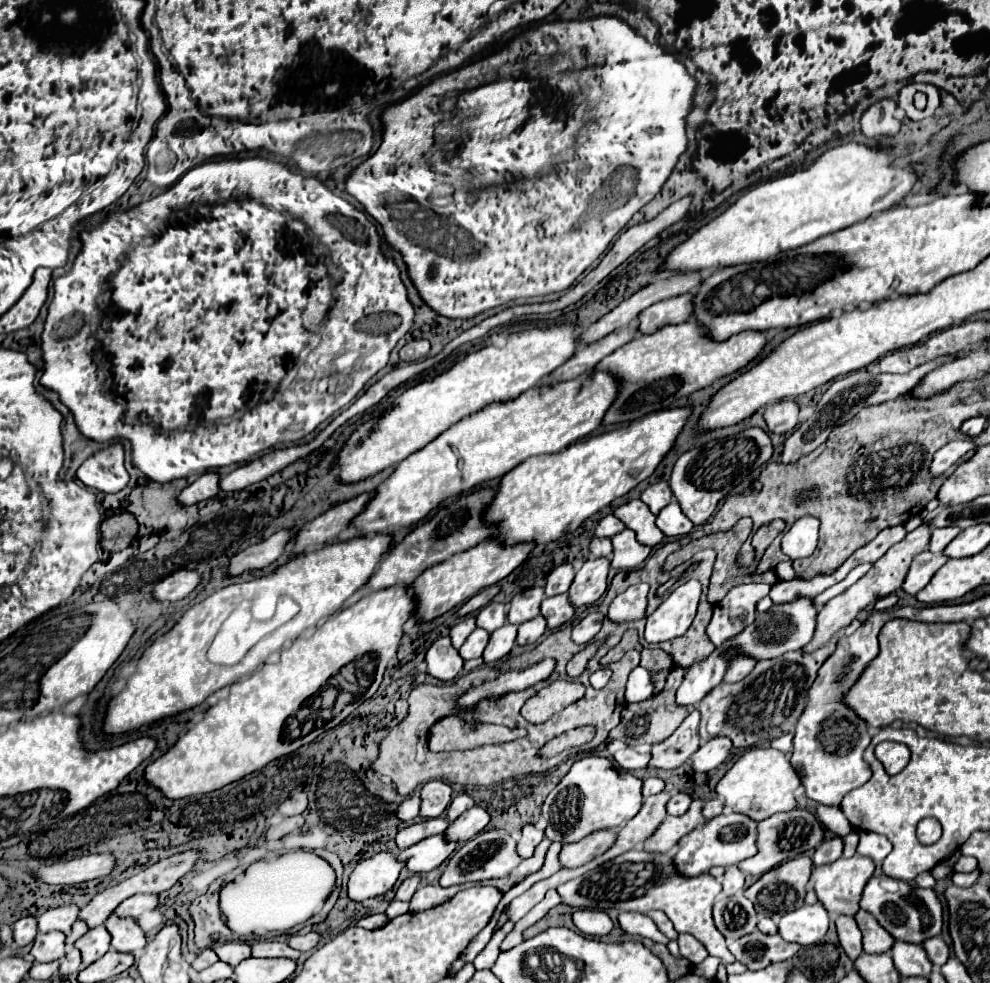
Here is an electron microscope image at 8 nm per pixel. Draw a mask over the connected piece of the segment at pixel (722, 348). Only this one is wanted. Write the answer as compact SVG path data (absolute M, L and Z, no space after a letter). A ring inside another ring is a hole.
M695 320L659 328L653 334L637 336L623 348L615 350L611 356L603 358L595 368L603 368L619 376L621 392L615 404L607 410L603 418L603 428L619 428L651 412L667 410L677 404L677 400L689 396L691 392L709 386L713 380L729 376L745 368L755 360L769 342L769 332L739 332L725 342L707 340L703 328Z

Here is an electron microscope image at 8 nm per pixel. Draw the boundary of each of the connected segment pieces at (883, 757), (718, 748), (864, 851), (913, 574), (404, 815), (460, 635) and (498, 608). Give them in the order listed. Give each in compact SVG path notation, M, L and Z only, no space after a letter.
M881 742L875 746L875 756L889 774L897 774L909 762L909 748L901 742Z
M717 736L701 744L701 748L693 754L693 770L695 772L709 772L717 768L731 752L733 744L729 738Z
M859 830L859 846L857 846L857 854L867 856L875 862L885 860L885 856L891 852L891 842L877 834L877 832L863 832Z
M921 552L919 556L915 556L907 578L903 582L903 590L911 596L915 596L919 590L925 588L925 584L933 578L933 574L947 562L947 558L943 554L931 554L931 552Z
M417 794L409 796L409 798L397 808L397 816L399 816L401 820L405 820L405 822L413 820L417 814L419 814L419 796L417 796Z
M465 616L465 618L461 618L461 620L451 628L451 634L449 634L453 646L459 648L475 628L477 628L477 626L475 626L475 616Z
M489 602L487 606L483 606L483 608L477 612L477 626L483 628L483 630L487 630L487 632L493 632L493 630L501 628L505 622L507 622L505 604Z

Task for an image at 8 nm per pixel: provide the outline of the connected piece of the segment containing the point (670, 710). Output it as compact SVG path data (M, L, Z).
M674 667L667 678L663 692L655 694L653 698L649 698L645 702L627 704L627 708L623 708L623 716L621 716L619 726L615 726L609 732L609 738L611 740L623 740L629 746L637 746L637 744L657 744L657 742L665 740L667 736L671 736L689 714L689 708L679 706L675 702L675 693L683 681L684 673L685 669L683 667Z

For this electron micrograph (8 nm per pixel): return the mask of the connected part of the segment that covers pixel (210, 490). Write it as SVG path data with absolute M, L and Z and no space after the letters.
M209 472L209 474L199 476L187 488L183 488L183 492L177 496L177 502L181 506L193 506L197 502L203 502L203 500L217 496L217 492L219 492L219 476Z

